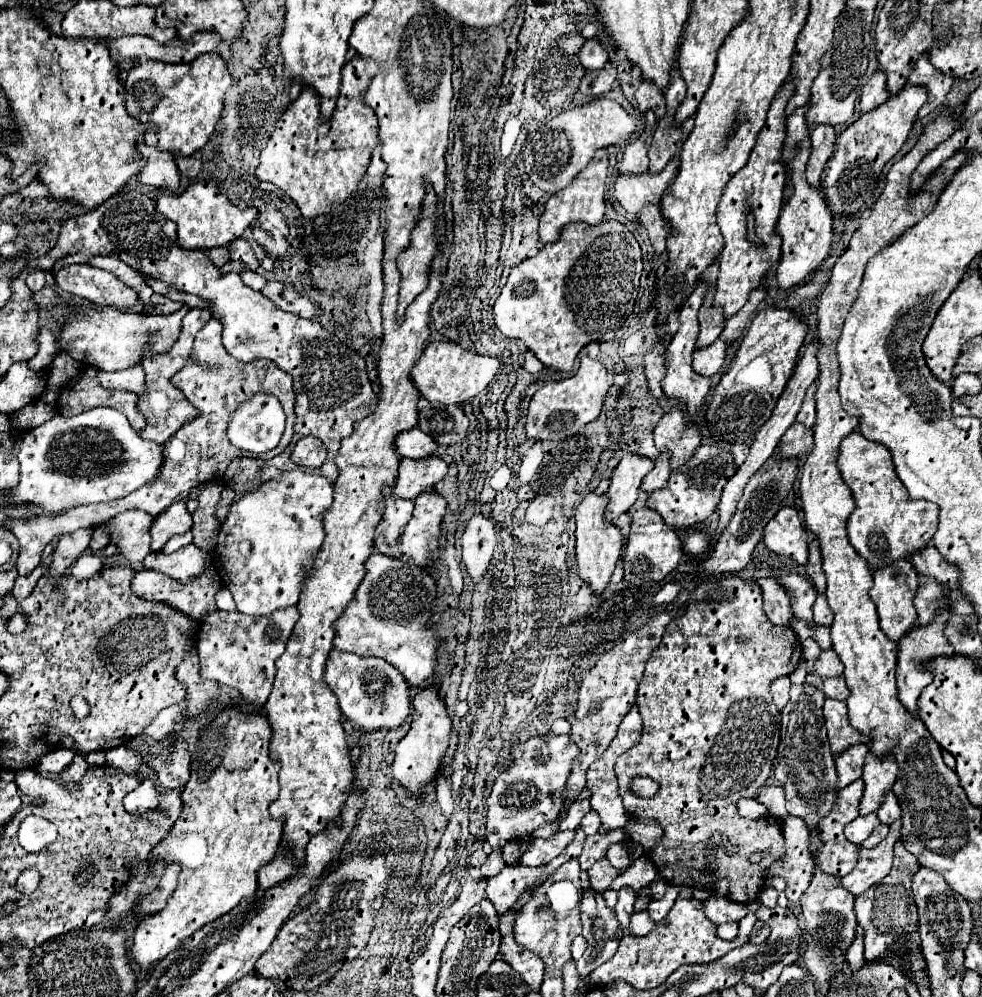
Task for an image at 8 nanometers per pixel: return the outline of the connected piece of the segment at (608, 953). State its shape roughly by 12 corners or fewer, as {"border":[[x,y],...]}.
{"border":[[587,890],[581,922],[587,950],[577,972],[617,952],[623,930],[603,896]]}

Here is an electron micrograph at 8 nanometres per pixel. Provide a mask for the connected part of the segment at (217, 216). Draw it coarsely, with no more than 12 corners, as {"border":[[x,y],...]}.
{"border":[[211,180],[157,210],[177,224],[181,248],[227,246],[257,218]]}

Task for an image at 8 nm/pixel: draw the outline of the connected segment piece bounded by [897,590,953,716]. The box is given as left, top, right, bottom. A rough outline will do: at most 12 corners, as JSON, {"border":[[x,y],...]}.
{"border":[[947,590],[941,612],[899,642],[897,690],[917,716],[917,698],[931,682],[919,670],[935,656],[951,656],[943,630],[951,616]]}

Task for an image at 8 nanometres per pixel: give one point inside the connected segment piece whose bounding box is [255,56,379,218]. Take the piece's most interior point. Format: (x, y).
(318, 162)

